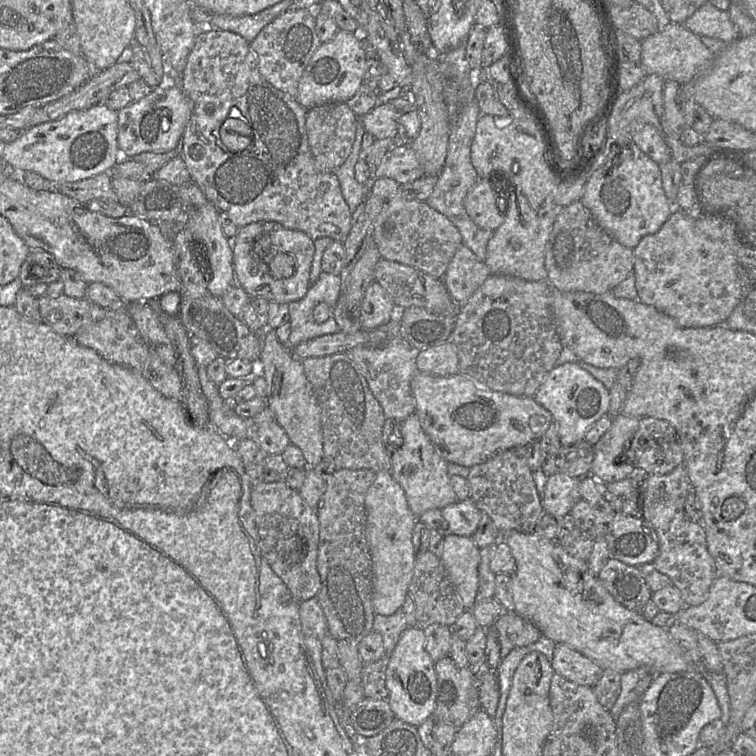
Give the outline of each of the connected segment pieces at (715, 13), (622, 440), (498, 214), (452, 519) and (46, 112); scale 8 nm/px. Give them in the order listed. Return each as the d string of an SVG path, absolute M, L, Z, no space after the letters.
M709 2L699 7L683 25L700 37L714 38L725 44L738 38L728 11L721 11Z
M620 413L612 419L609 429L593 446L594 459L590 475L608 484L622 480L635 471L625 455L638 429L640 418L643 417L630 417Z
M498 173L495 177L479 178L475 185L466 194L463 204L469 217L476 225L486 230L496 230L505 219L507 208L507 192L501 196L494 191L492 182L494 178L504 177Z
M470 498L449 504L441 509L441 512L448 524L449 533L465 537L474 534L481 514Z
M128 62L94 71L87 82L70 94L38 108L31 117L31 125L60 119L71 111L86 110L100 103L114 90L138 79L138 73Z

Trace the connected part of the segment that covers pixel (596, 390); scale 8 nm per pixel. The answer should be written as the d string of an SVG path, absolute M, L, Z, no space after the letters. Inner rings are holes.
M571 362L555 366L533 398L551 413L558 427L560 442L565 446L584 440L587 429L608 413L610 404L609 390L589 372Z

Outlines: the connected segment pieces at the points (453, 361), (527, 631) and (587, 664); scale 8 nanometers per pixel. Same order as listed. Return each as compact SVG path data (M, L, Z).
M451 340L423 349L416 358L418 372L451 376L459 372L458 355Z
M504 611L495 621L495 627L500 635L505 635L505 632L508 632L508 637L513 643L514 648L533 644L542 635L534 624L515 611Z
M556 643L551 665L555 673L576 684L593 687L603 669L567 644Z

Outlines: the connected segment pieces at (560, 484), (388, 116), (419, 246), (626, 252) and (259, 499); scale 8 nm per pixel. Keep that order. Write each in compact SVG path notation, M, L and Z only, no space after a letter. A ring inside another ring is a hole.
M564 473L548 476L542 499L544 512L562 517L569 514L580 498L578 478Z
M378 103L369 113L358 117L358 122L375 139L394 138L398 130L398 113L389 103Z
M388 177L375 178L370 182L369 194L386 200L374 220L372 239L382 258L442 279L451 259L463 243L461 234L446 216L425 201L403 198L400 195L400 185Z
M577 200L559 209L545 250L548 282L561 292L610 292L633 270L633 249L618 243Z
M285 481L262 482L252 486L250 500L263 558L297 602L315 597L321 585L317 571L319 520L316 511Z

